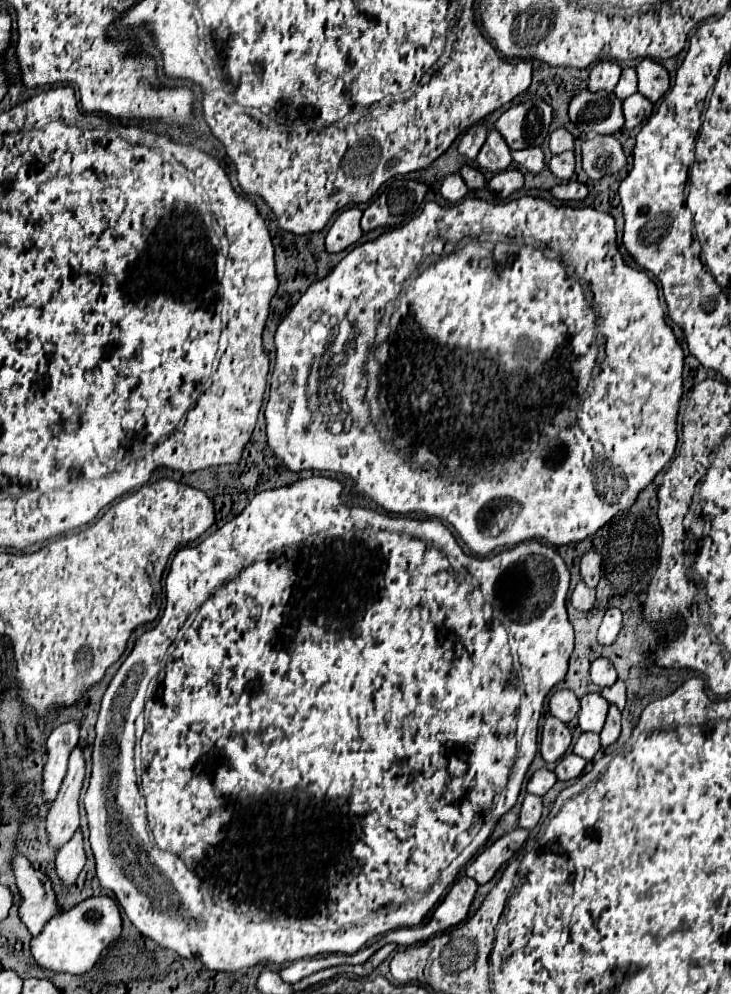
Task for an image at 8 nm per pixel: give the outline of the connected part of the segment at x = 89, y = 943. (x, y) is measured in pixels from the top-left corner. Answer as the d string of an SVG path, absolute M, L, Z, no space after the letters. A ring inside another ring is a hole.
M89 897L69 911L55 915L41 931L41 935L33 937L31 953L37 963L51 971L65 971L73 975L83 975L91 971L103 953L121 937L123 921L119 913L119 905L111 897Z

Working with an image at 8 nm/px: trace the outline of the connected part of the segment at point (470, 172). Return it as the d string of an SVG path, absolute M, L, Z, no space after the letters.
M463 165L459 173L461 173L461 177L465 179L465 183L467 183L467 187L469 187L471 191L481 189L481 187L485 185L485 177L483 177L483 173L481 173L479 169L471 167L471 165Z

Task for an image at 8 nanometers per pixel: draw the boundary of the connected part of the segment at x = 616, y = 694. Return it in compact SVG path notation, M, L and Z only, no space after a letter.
M617 681L613 687L605 687L601 691L601 695L611 703L611 705L617 705L621 711L625 707L625 701L627 701L627 695L625 695L625 683L623 681Z

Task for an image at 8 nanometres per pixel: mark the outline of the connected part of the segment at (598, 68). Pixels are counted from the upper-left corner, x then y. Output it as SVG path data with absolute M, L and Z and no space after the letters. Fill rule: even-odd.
M599 61L589 75L589 91L613 91L621 75L621 67L613 61Z

